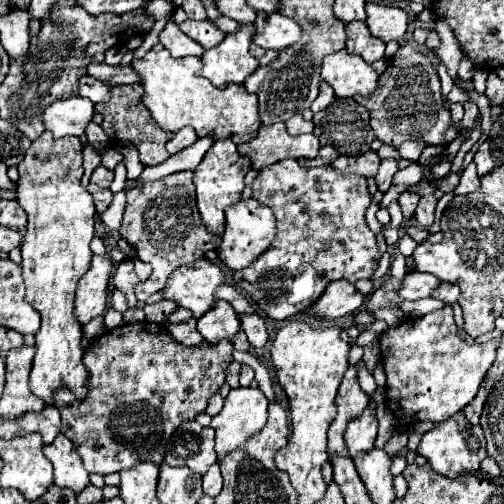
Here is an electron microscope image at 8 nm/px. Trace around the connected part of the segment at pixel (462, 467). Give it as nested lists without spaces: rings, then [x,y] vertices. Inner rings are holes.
[[[450,417],[450,421],[436,423],[422,437],[422,441],[418,445],[418,455],[426,457],[436,473],[442,473],[446,477],[458,477],[462,473],[474,473],[480,469],[480,463],[486,457],[486,439],[484,439],[480,425],[474,425],[474,429],[472,427],[460,429],[458,419]]]

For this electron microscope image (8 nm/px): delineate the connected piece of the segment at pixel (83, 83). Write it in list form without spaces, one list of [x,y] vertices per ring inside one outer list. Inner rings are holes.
[[[84,75],[80,79],[80,93],[78,95],[90,99],[94,105],[104,103],[104,101],[110,101],[110,85],[102,83],[90,75]]]

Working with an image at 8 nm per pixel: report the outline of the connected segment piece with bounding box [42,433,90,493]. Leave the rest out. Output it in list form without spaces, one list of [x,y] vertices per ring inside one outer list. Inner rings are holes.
[[[62,433],[54,439],[54,443],[44,445],[42,453],[54,465],[54,485],[68,487],[74,489],[74,493],[80,493],[90,483],[82,459],[78,457],[78,453],[74,453],[70,441]]]

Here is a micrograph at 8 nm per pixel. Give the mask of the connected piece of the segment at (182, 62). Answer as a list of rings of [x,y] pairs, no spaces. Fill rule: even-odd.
[[[166,49],[148,51],[144,59],[134,61],[132,67],[144,77],[142,85],[146,89],[146,107],[150,109],[154,121],[170,133],[178,133],[182,127],[192,127],[198,137],[230,137],[236,145],[248,143],[258,135],[262,127],[258,115],[258,97],[248,93],[243,84],[228,83],[225,89],[214,87],[208,79],[200,75],[202,61],[198,57],[174,59]]]

